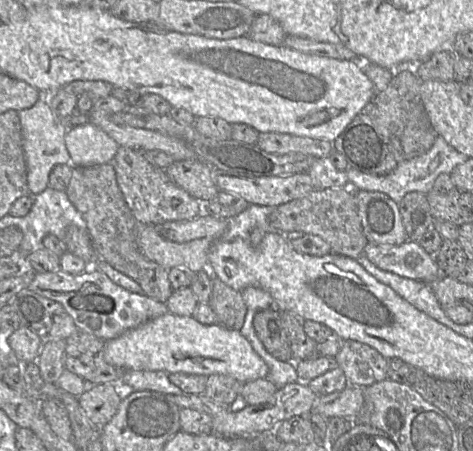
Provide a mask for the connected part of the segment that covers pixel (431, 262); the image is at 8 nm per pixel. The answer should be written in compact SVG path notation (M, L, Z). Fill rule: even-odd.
M407 240L399 246L378 246L368 243L363 255L379 269L401 277L432 284L442 276L435 257L428 254L418 242Z

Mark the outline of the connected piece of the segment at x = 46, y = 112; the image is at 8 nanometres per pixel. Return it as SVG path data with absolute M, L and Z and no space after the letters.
M42 96L31 108L17 112L22 130L28 189L30 194L36 195L48 187L49 175L54 166L70 163L70 155L65 145L68 127L54 115L47 96Z

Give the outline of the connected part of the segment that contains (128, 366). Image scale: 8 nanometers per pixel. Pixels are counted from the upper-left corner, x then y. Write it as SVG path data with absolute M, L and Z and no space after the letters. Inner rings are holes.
M170 312L105 341L105 361L125 371L165 371L210 376L224 374L241 384L266 378L268 366L250 342L238 330L219 323L204 325L193 316L177 316Z

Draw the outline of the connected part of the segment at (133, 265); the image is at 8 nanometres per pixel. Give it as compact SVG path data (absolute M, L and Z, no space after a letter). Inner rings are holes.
M112 163L73 166L66 194L86 221L96 256L136 281L145 295L166 303L173 292L168 270L146 258L140 251L136 242L137 221L117 184Z

